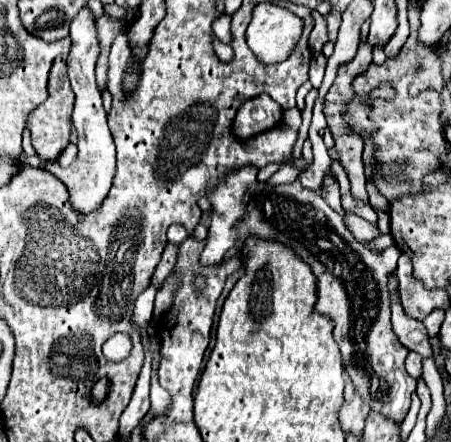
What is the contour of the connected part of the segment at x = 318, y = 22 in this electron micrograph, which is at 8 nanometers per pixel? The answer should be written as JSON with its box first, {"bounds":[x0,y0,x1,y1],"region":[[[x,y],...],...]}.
{"bounds":[309,10,329,53],"region":[[[312,10],[315,25],[309,36],[309,46],[314,53],[320,53],[323,45],[329,41],[325,18],[316,10]]]}

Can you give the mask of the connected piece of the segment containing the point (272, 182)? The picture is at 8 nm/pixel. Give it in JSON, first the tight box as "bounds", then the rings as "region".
{"bounds":[267,163,302,186],"region":[[[288,163],[282,164],[279,170],[267,181],[268,186],[276,186],[295,181],[302,170],[292,167]]]}

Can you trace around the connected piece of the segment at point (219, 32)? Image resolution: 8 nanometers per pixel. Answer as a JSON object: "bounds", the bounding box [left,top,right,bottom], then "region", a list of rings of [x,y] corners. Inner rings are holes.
{"bounds":[213,14,232,45],"region":[[[223,14],[217,18],[213,23],[213,32],[221,42],[229,45],[232,41],[231,16]]]}

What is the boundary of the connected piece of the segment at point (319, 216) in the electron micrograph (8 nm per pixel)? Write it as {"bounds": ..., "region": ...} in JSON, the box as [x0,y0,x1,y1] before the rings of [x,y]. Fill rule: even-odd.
{"bounds":[199,167,417,421],"region":[[[257,167],[235,169],[221,185],[209,189],[207,199],[213,213],[207,245],[201,251],[199,263],[219,263],[223,255],[237,243],[237,239],[245,241],[249,235],[275,239],[289,245],[305,263],[311,265],[317,277],[315,309],[333,317],[335,321],[333,337],[341,349],[343,365],[351,383],[373,411],[379,411],[393,421],[403,421],[417,381],[403,367],[409,351],[397,341],[391,327],[391,299],[387,283],[391,271],[397,267],[399,249],[391,245],[379,255],[367,245],[359,243],[343,225],[343,219],[315,191],[313,195],[303,195],[303,201],[263,193],[263,187],[257,181],[257,171]]]}

